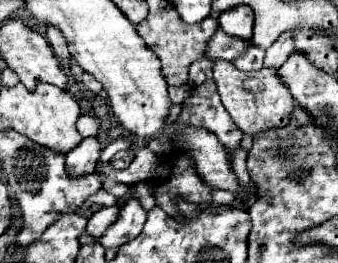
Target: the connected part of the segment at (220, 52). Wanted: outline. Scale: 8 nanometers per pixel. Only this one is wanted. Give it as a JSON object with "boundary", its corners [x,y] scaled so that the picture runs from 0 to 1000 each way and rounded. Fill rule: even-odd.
{"boundary":[[[654,106],[624,137],[618,167],[612,167],[612,221],[636,228],[636,221],[654,221],[654,228],[678,228],[689,236],[695,221],[707,221],[719,198],[731,198],[743,167],[719,144],[695,144],[695,137],[678,137],[666,129]]]}

